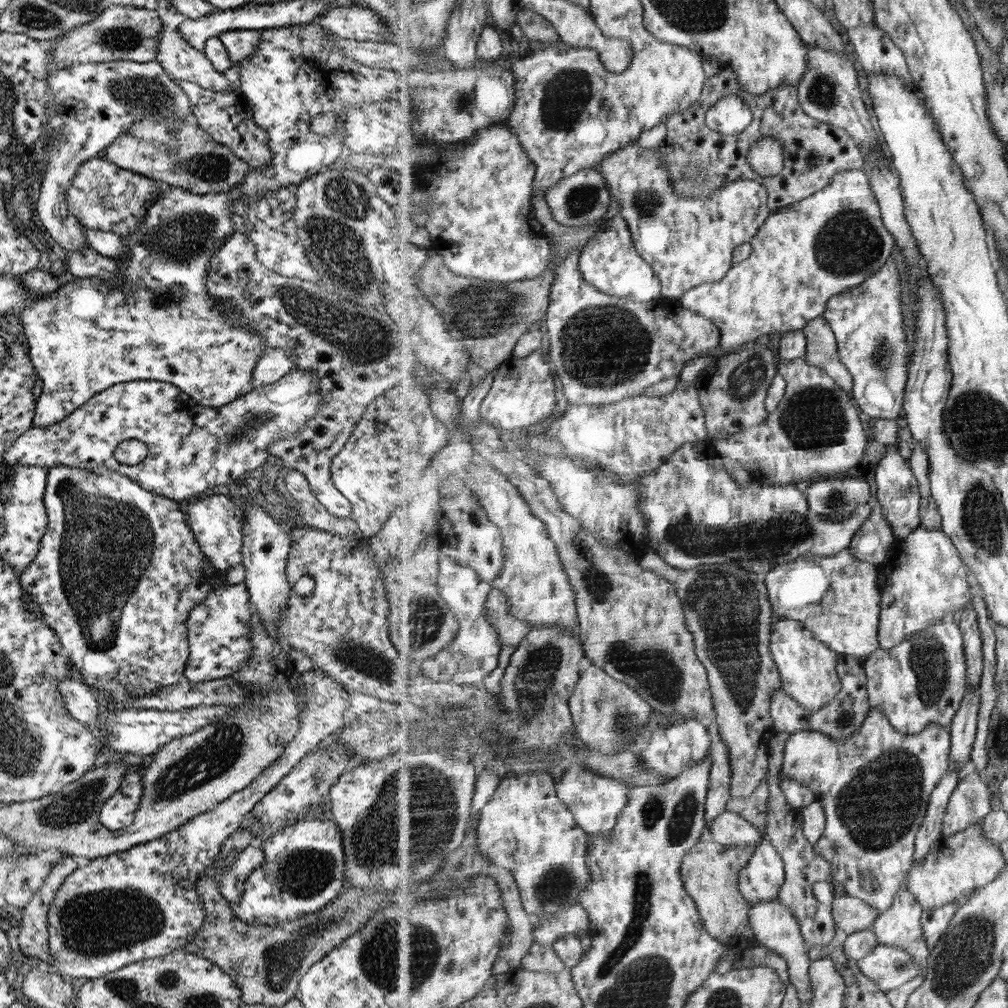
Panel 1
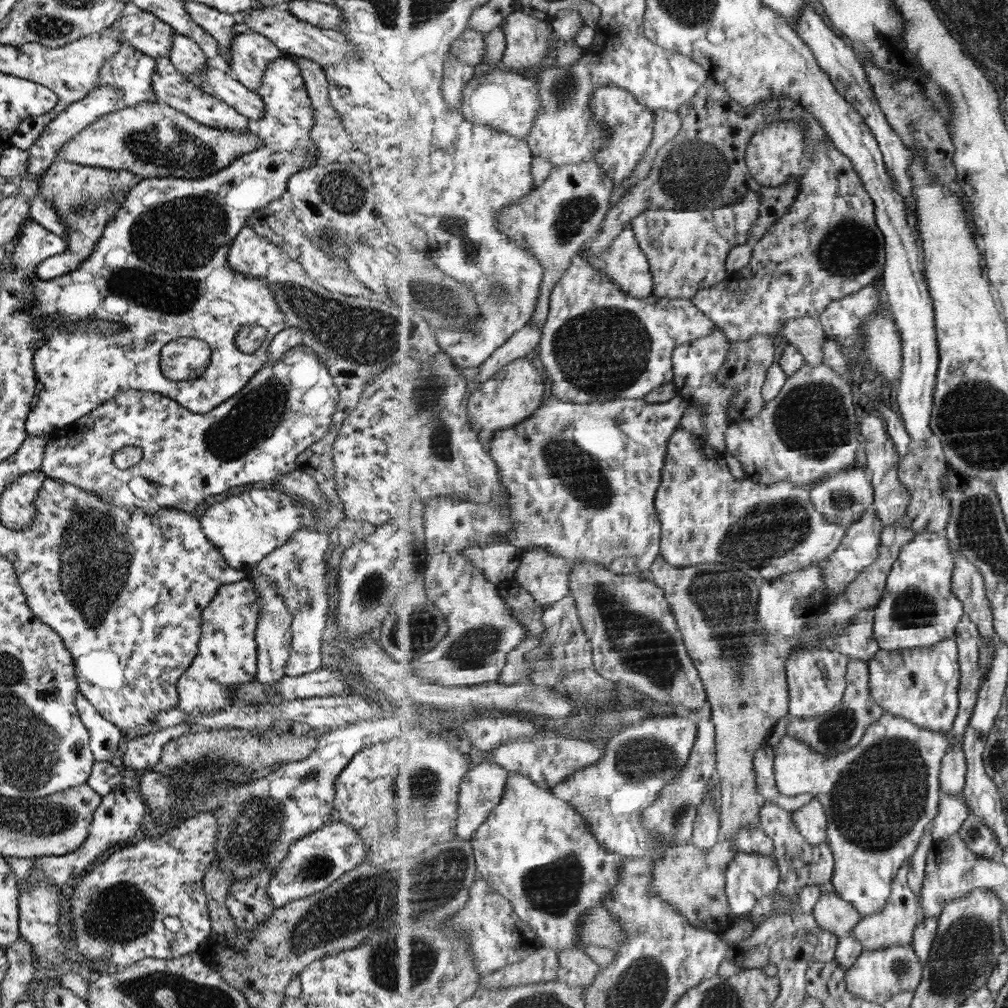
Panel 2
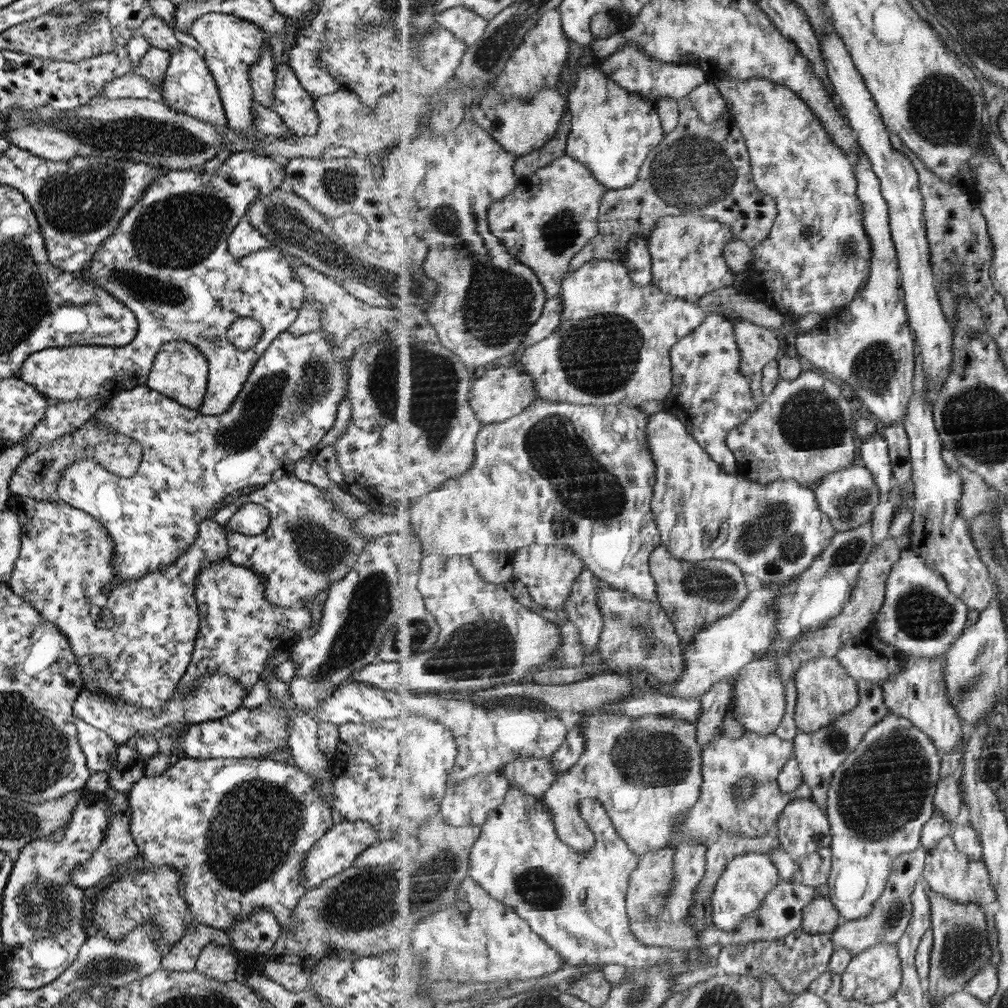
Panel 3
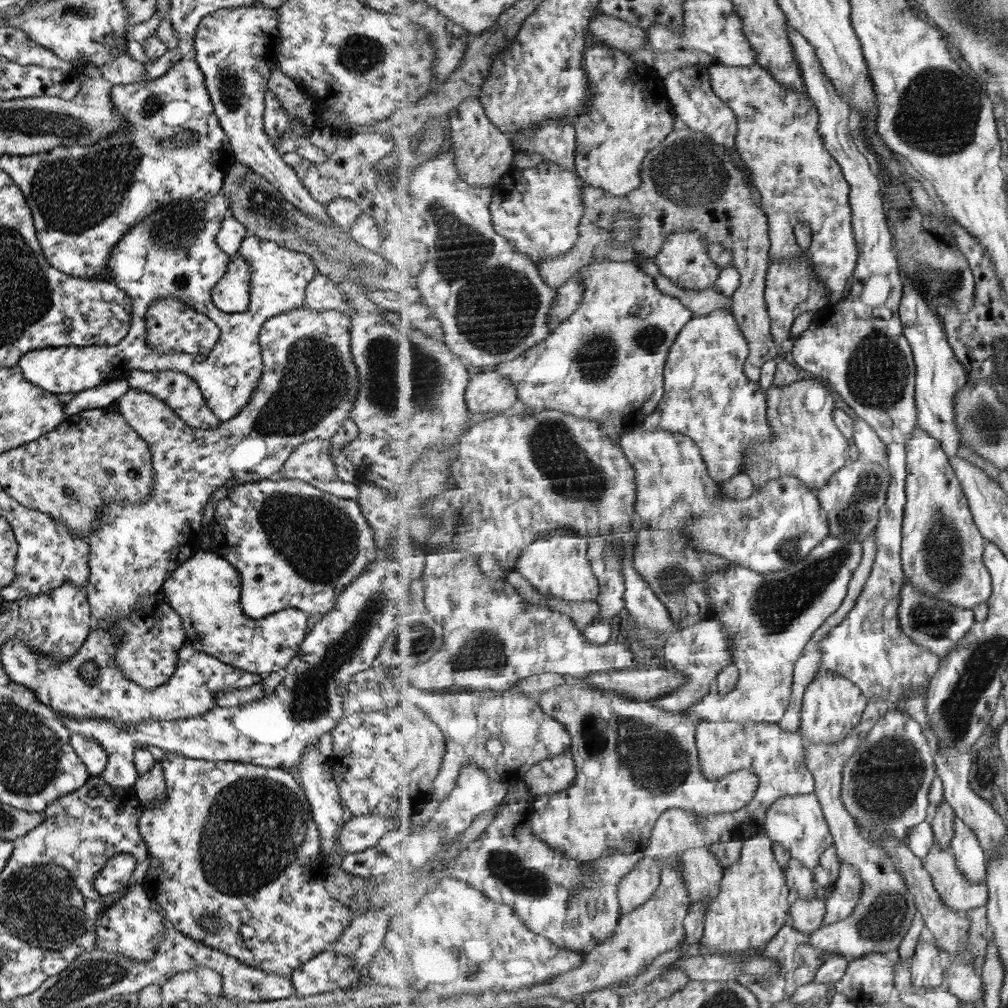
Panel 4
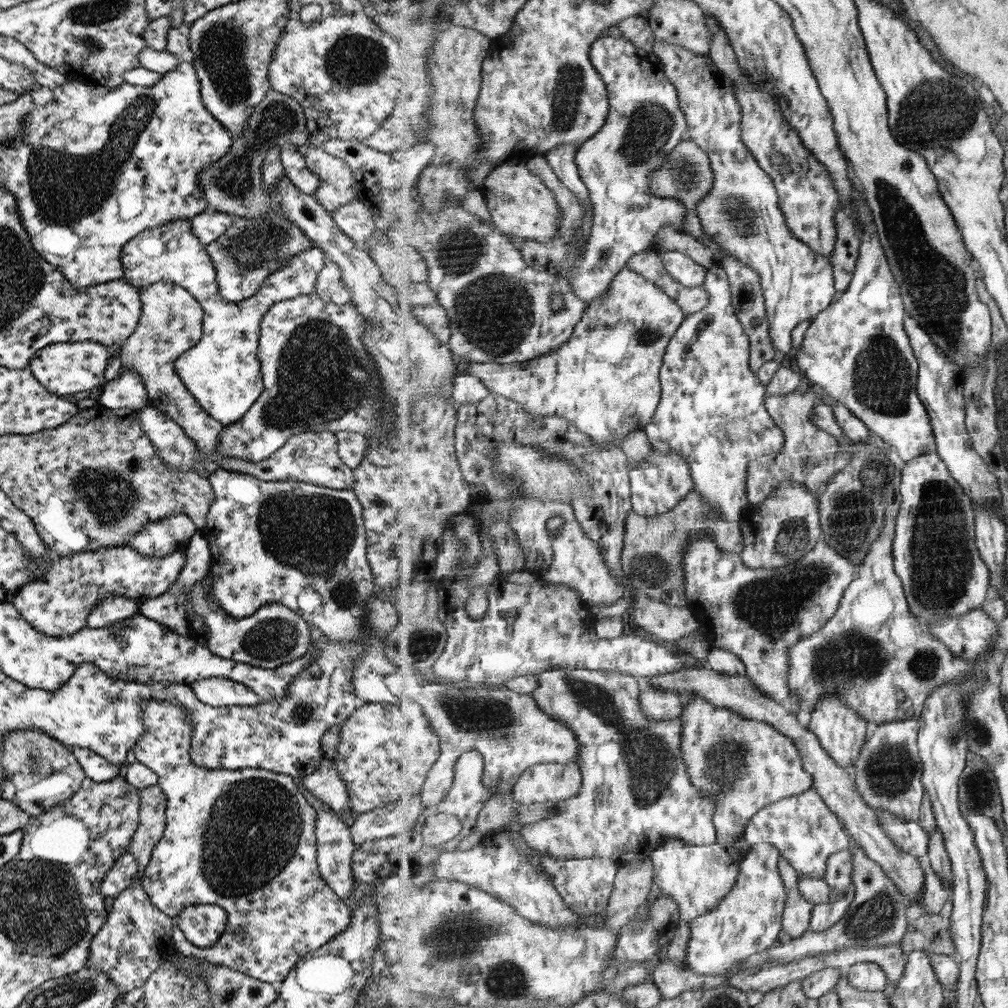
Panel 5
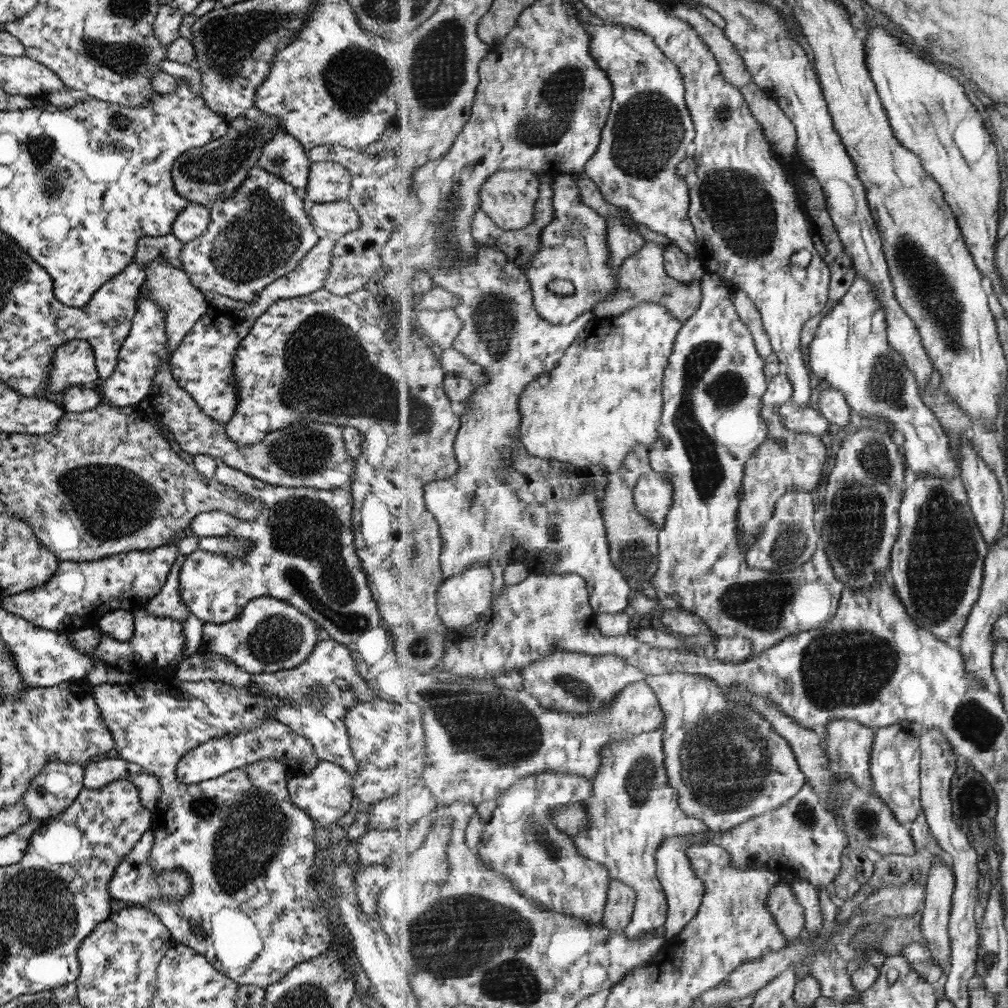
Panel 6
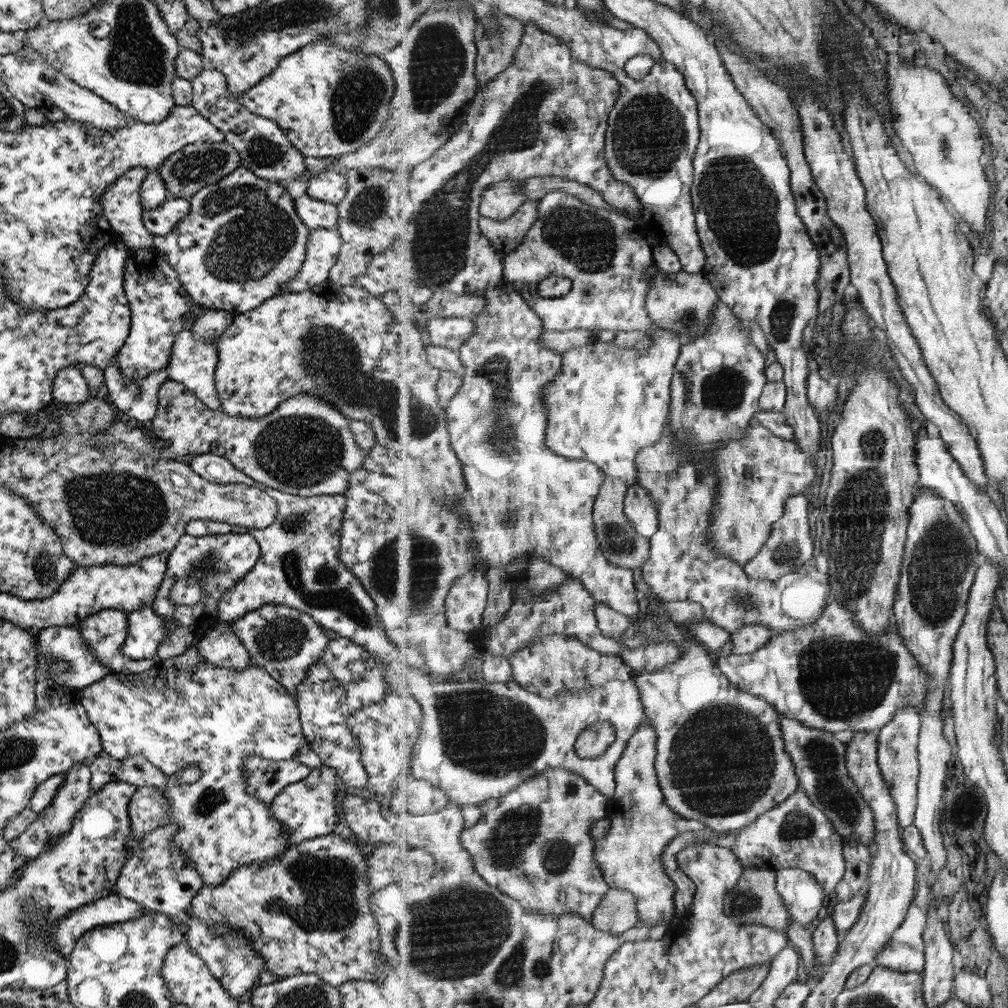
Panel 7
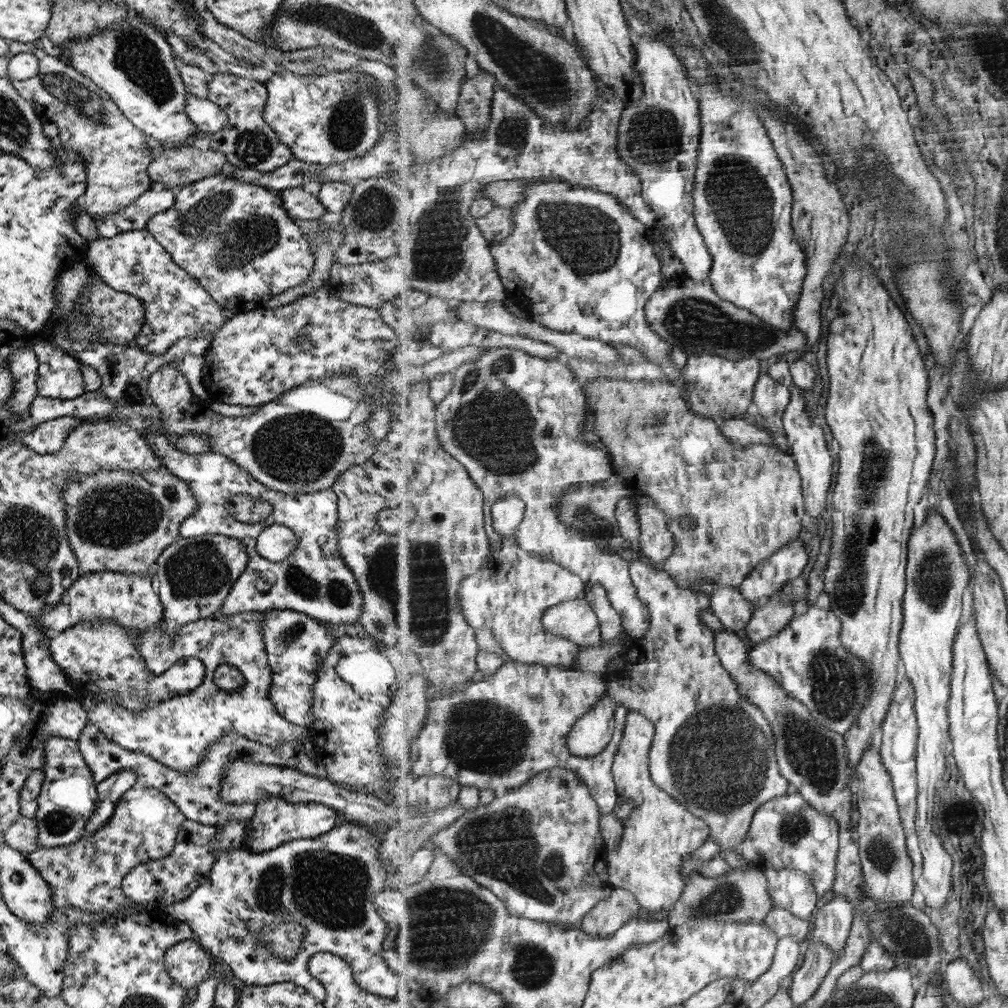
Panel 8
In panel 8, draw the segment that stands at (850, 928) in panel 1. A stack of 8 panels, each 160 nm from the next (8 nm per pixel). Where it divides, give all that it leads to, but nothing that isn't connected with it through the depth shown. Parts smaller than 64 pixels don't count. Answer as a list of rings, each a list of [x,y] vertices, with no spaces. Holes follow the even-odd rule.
[[[729,869],[723,876],[705,877],[699,870],[690,874],[686,889],[682,897],[669,911],[670,927],[687,925],[696,919],[710,919],[711,921],[743,921],[765,924],[765,918],[775,908],[770,895],[768,880],[763,870]]]

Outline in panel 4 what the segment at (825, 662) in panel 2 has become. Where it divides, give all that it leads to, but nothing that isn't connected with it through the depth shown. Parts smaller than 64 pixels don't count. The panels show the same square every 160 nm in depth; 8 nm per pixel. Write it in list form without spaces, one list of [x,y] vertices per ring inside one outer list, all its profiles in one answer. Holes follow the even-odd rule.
[[[821,669],[816,674],[815,680],[807,687],[802,706],[800,731],[813,743],[841,742],[849,737],[849,733],[862,721],[868,703],[869,698],[852,680],[836,672]]]

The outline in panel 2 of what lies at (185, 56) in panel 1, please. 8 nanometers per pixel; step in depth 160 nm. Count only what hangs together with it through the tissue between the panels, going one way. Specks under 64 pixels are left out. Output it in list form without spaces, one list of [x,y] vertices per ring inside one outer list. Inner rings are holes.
[[[206,65],[196,72],[194,80],[197,84],[203,84],[209,92],[218,94],[223,103],[232,107],[241,116],[248,118],[249,122],[255,122],[264,115],[263,102],[257,96],[258,94],[247,90],[228,72],[224,73]]]

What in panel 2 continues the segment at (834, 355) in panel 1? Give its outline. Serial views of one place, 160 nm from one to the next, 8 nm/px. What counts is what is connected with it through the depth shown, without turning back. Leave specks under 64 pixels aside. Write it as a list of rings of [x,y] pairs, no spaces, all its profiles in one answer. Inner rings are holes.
[[[820,317],[792,318],[782,328],[780,336],[799,349],[807,365],[816,367],[824,364],[822,348],[829,336]]]

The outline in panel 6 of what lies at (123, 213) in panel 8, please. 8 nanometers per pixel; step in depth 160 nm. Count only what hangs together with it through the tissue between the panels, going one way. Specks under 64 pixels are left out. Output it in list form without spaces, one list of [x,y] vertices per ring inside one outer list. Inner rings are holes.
[[[189,203],[171,223],[170,233],[181,243],[203,234],[208,223],[208,207]]]

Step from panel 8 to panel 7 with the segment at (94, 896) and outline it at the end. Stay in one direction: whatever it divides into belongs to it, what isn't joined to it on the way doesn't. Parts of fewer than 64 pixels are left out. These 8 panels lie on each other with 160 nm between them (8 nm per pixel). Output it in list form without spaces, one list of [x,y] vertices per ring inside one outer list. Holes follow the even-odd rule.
[[[154,786],[136,787],[134,793],[130,796],[127,803],[127,814],[129,819],[130,837],[128,838],[126,847],[124,848],[124,858],[131,858],[139,850],[140,840],[152,830],[160,826],[167,826],[172,822],[168,817],[168,810],[165,806],[168,804],[161,790]]]

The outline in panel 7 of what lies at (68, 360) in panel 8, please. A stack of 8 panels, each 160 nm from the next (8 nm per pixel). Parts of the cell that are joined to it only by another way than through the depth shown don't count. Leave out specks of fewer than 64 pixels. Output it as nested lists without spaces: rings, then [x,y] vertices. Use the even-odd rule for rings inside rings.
[[[74,365],[64,366],[52,376],[51,396],[54,403],[74,407],[85,402],[89,389]]]

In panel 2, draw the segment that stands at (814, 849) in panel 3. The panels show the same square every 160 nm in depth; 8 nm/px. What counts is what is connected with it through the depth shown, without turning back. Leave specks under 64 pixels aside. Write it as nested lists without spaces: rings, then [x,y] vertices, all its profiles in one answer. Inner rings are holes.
[[[813,798],[802,809],[792,813],[798,831],[807,839],[808,844],[818,845],[828,837],[828,818],[819,799]]]

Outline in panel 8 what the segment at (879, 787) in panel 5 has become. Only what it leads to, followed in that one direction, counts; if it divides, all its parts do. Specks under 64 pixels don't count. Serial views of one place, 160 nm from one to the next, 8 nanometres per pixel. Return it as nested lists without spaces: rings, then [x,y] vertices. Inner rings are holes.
[[[903,664],[898,669],[898,686],[894,692],[894,698],[890,704],[889,713],[882,724],[882,744],[880,753],[883,764],[890,771],[896,798],[899,801],[900,814],[903,819],[903,826],[907,830],[916,828],[918,820],[918,741],[920,726],[918,725],[918,714],[916,711],[916,692],[910,678],[906,675]]]

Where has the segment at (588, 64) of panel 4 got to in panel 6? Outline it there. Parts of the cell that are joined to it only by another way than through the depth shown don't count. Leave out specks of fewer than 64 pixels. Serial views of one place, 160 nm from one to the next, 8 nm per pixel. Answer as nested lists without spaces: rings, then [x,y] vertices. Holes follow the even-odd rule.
[[[622,24],[584,25],[587,27],[587,33],[591,35],[592,57],[607,71],[614,84],[614,101],[602,132],[602,144],[588,162],[584,174],[584,177],[589,177],[600,186],[605,198],[618,206],[620,211],[618,216],[607,216],[610,265],[614,268],[614,273],[617,273],[621,270],[625,258],[639,253],[643,248],[647,240],[644,240],[642,234],[636,230],[639,225],[647,225],[650,229],[669,237],[673,245],[677,245],[683,253],[695,259],[698,243],[696,228],[690,219],[689,184],[685,177],[678,175],[679,166],[689,154],[689,144],[694,143],[698,132],[687,108],[685,78],[679,67],[655,44],[655,40],[641,30]]]

